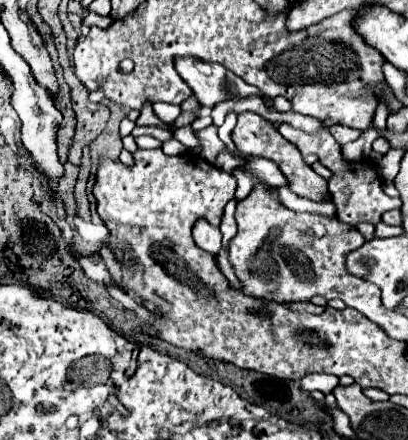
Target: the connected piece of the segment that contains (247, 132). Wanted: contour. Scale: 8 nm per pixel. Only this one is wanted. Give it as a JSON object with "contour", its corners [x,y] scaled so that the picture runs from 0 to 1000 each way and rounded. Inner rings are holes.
{"contour":[[[600,252],[600,257],[586,257],[581,261],[581,282],[569,300],[569,318],[586,343],[605,352],[635,352],[635,357],[650,357],[650,361],[664,361],[674,366],[689,389],[703,398],[708,407],[708,430],[723,434],[733,448],[752,448],[762,457],[811,457],[811,439],[801,430],[801,407],[782,402],[762,375],[752,375],[728,339],[728,330],[708,325],[674,289],[664,275],[654,275],[650,266],[630,261],[630,257],[615,257],[615,252]]]}

